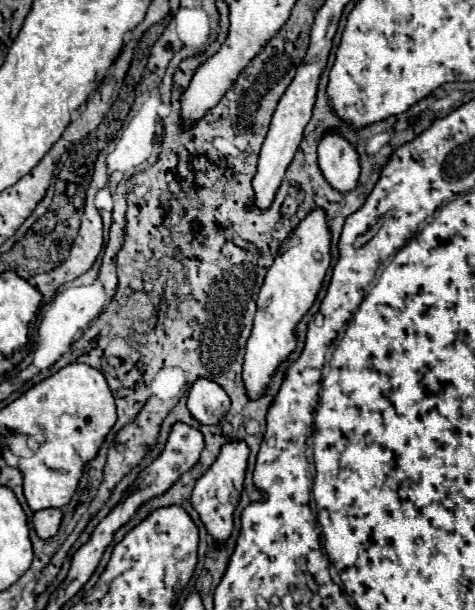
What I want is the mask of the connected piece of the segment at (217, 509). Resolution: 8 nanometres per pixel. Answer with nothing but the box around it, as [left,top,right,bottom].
[192,442,248,544]

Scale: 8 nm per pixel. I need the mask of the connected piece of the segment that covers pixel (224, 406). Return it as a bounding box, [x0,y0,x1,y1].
[188,378,230,426]

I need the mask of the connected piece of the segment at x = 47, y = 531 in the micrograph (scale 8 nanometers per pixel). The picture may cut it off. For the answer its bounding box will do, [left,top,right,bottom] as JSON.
[34,508,62,540]

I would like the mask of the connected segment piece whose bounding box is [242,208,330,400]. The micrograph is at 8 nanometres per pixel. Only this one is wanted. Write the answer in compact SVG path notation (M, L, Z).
M316 208L282 242L280 254L270 266L268 276L260 288L258 310L252 334L246 344L244 370L242 370L248 400L258 400L264 396L276 368L296 350L296 326L304 318L304 314L312 308L328 266L330 266L330 230L326 224L324 210Z

